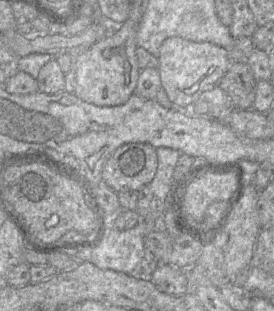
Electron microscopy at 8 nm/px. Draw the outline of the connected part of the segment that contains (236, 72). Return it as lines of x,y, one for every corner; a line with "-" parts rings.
246,61
232,64
218,86
228,95
234,109
252,108
256,79

